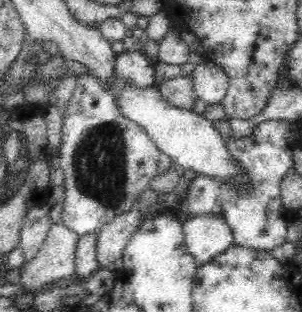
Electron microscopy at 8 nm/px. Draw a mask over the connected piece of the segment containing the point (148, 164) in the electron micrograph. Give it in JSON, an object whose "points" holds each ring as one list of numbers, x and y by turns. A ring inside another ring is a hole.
{"points":[[92,74,79,75,76,79,61,122,60,147,56,150,64,173,61,219,63,225,82,240,84,236,98,232,104,225,116,220,117,216,130,212,135,207,140,194,149,188,151,179,158,174,161,151,140,124,122,113,120,105,116,103,116,95,112,93,112,83,104,83]]}

